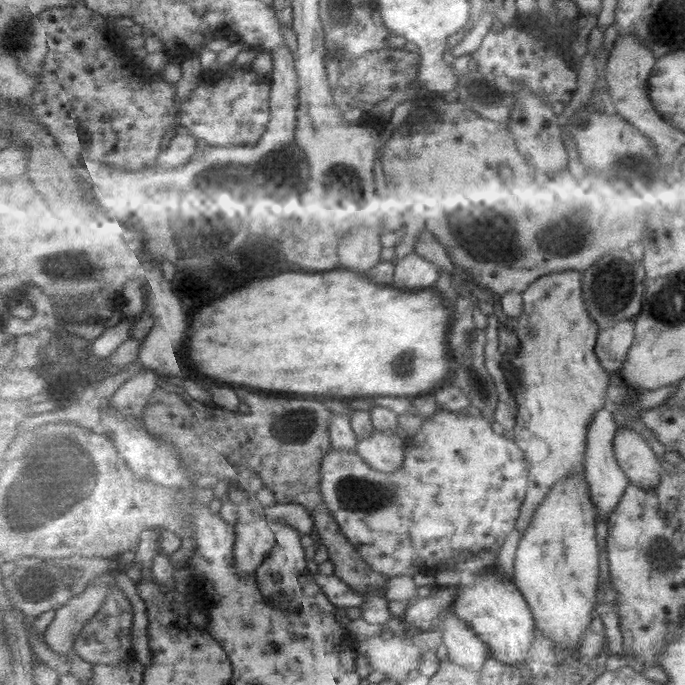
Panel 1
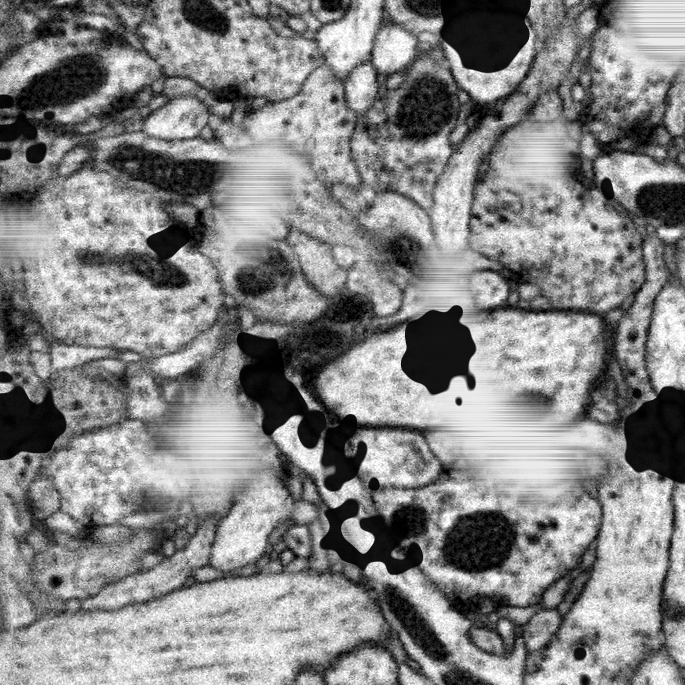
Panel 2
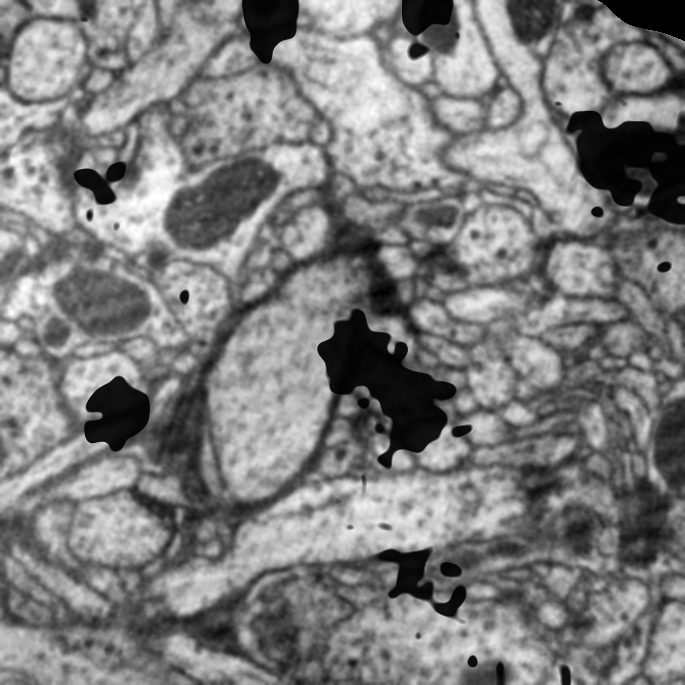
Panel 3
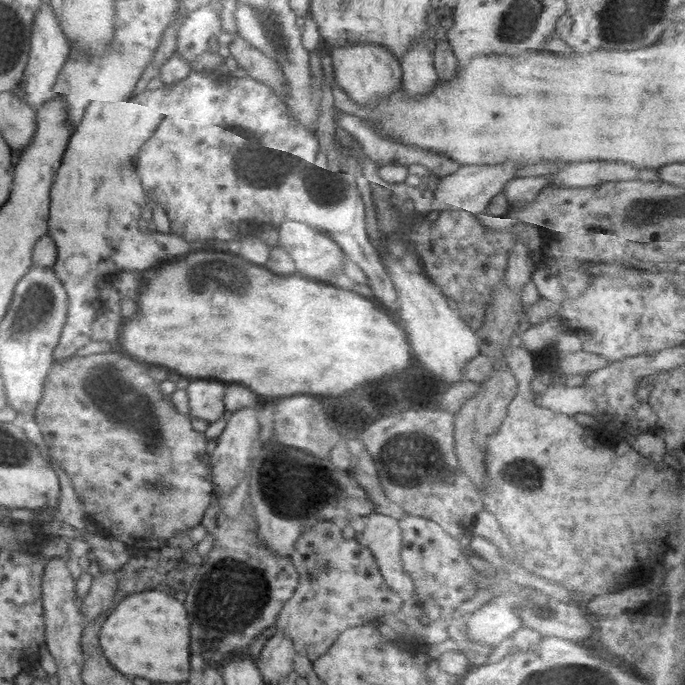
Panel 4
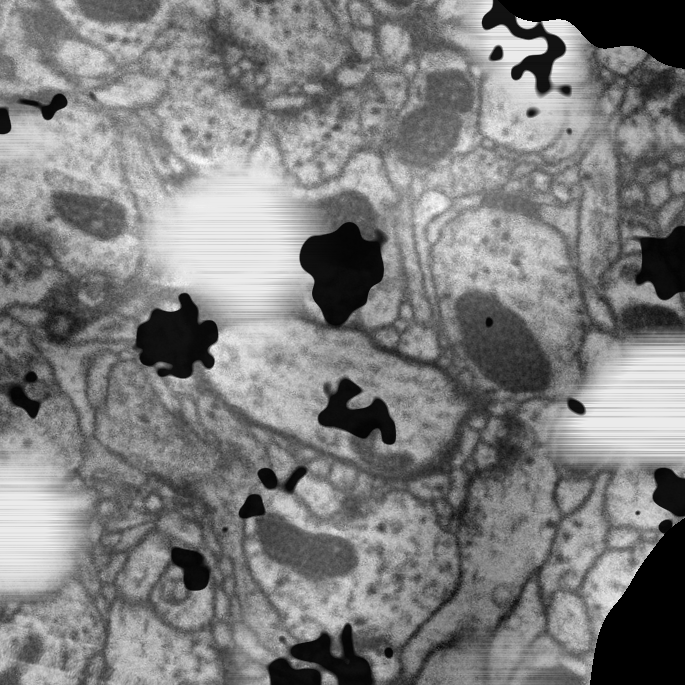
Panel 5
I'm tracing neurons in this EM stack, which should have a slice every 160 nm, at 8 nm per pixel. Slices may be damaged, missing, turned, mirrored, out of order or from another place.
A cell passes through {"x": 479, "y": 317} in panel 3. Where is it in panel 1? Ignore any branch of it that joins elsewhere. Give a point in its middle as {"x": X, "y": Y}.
{"x": 385, "y": 452}

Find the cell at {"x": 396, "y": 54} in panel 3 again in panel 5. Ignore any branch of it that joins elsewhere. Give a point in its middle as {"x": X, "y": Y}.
{"x": 572, "y": 496}

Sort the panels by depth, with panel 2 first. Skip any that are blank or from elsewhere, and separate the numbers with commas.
2, 4, 5, 1, 3

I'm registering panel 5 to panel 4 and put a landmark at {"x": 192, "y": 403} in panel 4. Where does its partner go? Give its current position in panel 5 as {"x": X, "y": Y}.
{"x": 437, "y": 333}

